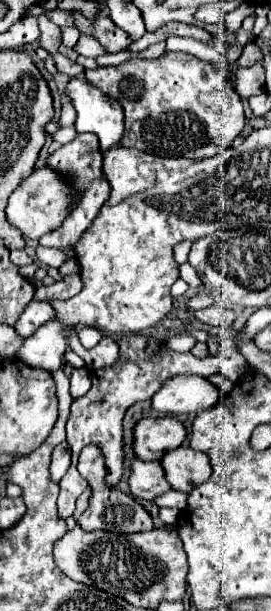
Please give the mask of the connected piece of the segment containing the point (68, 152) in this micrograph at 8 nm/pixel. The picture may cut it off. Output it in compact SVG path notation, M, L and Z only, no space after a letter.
M78 134L70 144L64 144L54 154L50 154L46 160L46 166L56 170L60 176L64 176L64 180L76 192L80 192L80 196L78 196L78 202L72 202L72 210L64 218L64 222L56 230L52 230L52 234L46 234L44 238L40 238L40 244L52 246L52 248L72 246L80 240L80 234L84 234L84 230L90 228L92 220L96 218L96 214L100 212L100 208L104 206L110 194L110 184L102 172L102 152L100 152L96 134Z

